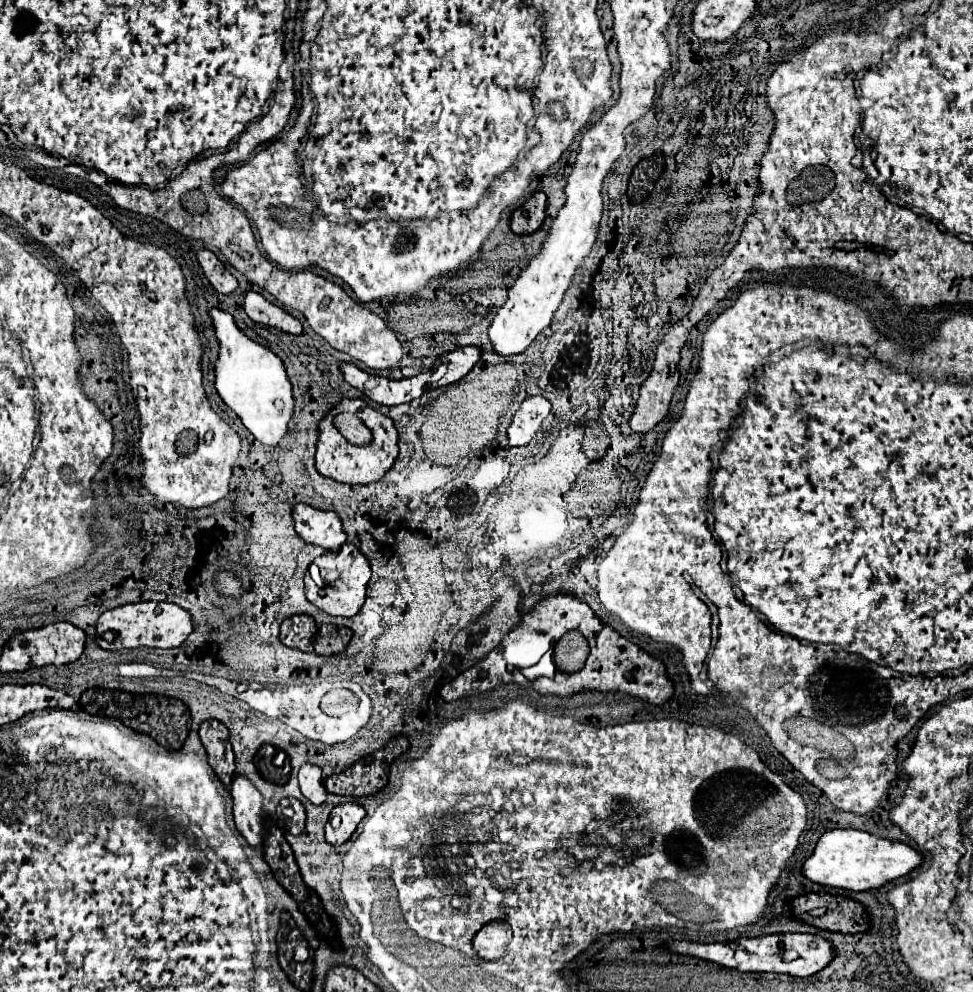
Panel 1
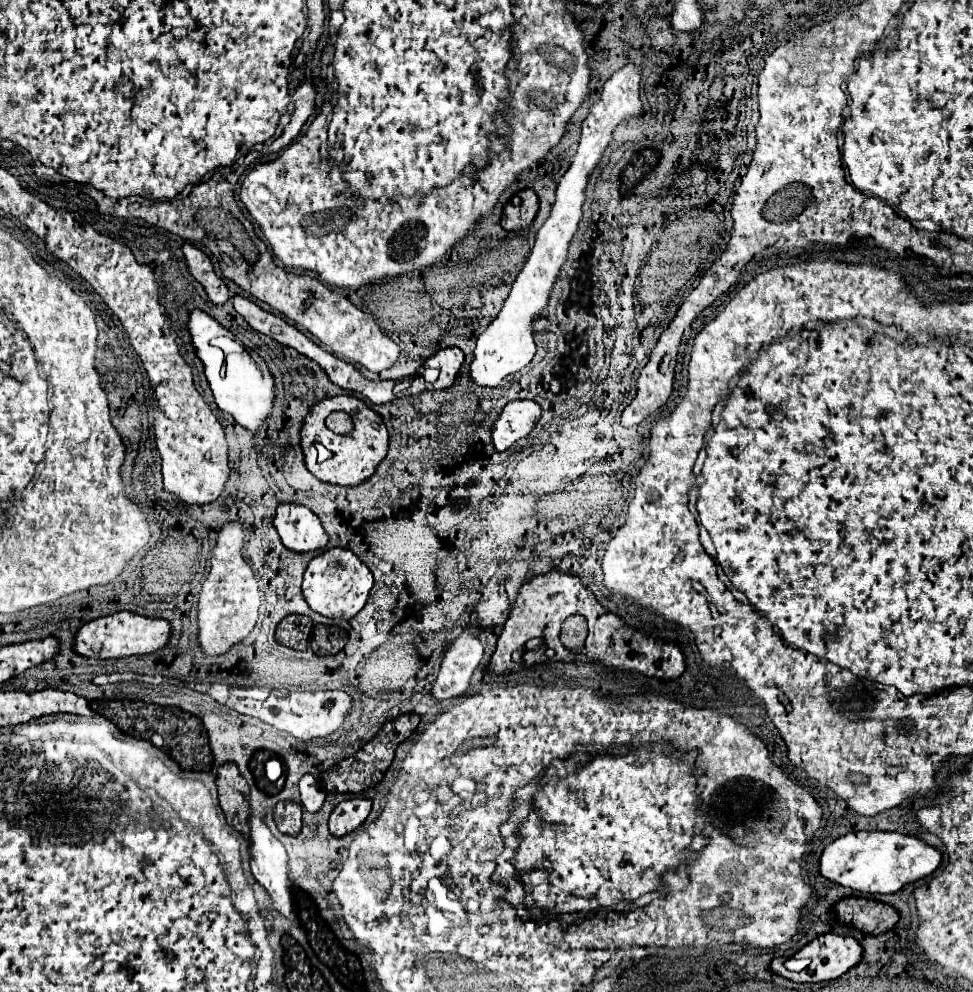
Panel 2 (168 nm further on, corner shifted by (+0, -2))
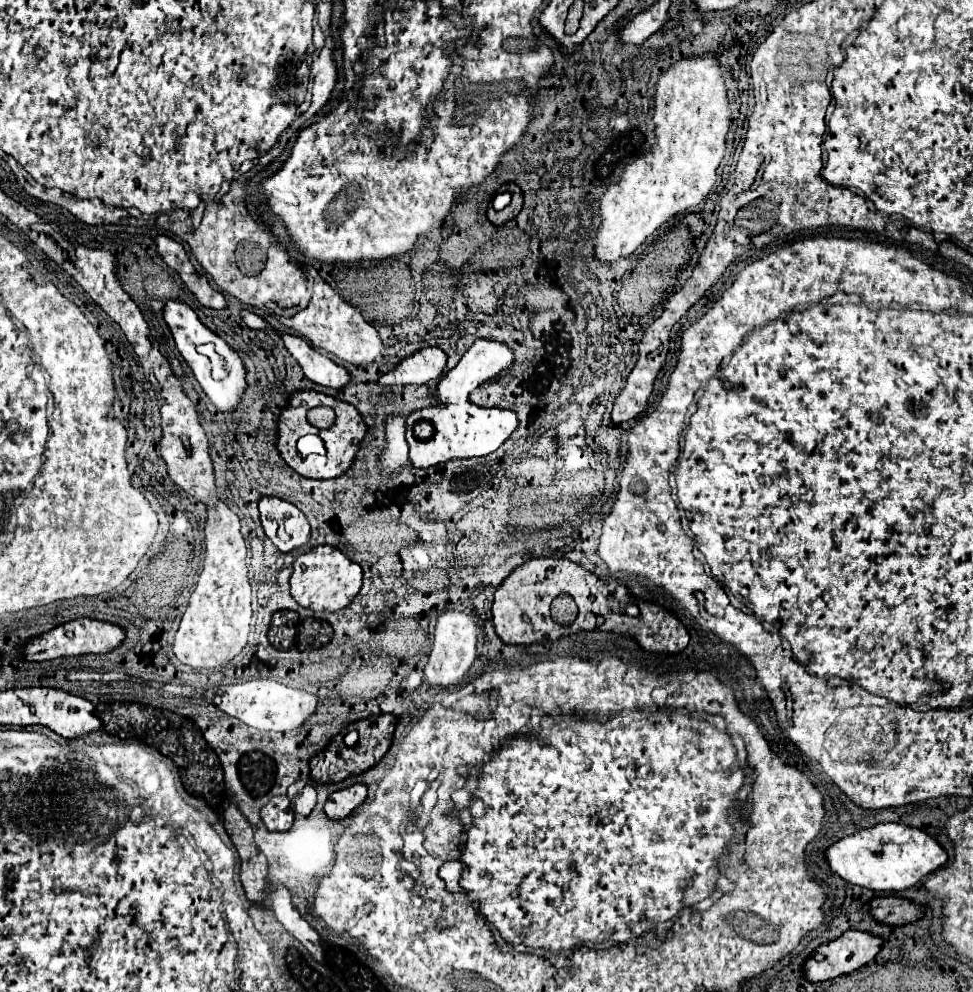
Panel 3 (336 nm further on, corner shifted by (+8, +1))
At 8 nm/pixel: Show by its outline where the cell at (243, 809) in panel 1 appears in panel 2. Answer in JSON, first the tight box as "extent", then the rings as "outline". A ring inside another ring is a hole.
{"extent":[248,816,296,920],"outline":[[[250,816],[248,820],[250,826],[250,868],[254,878],[268,890],[268,894],[272,896],[274,908],[280,910],[288,920],[296,920],[296,908],[292,902],[292,880],[288,876],[288,856],[284,850],[284,844],[280,840],[276,840],[276,836],[268,830],[268,826],[262,822],[262,818],[258,816]]]}

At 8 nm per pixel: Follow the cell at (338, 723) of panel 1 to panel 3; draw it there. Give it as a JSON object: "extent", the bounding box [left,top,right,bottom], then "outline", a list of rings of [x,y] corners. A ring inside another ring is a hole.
{"extent":[214,679,318,731],"outline":[[[258,679],[258,681],[246,681],[240,685],[222,687],[222,695],[216,695],[214,705],[220,711],[240,719],[250,727],[256,727],[262,731],[290,731],[290,729],[298,729],[302,721],[306,721],[316,711],[318,701],[314,695],[306,691],[292,689],[276,681]]]}

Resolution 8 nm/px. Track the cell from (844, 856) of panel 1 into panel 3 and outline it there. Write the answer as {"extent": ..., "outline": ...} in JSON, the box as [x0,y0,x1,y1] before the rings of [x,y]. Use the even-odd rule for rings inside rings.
{"extent":[826,823,948,891],"outline":[[[880,823],[834,843],[826,851],[826,859],[830,869],[850,885],[872,891],[902,891],[914,887],[922,877],[942,867],[948,855],[942,845],[922,829],[902,823]],[[882,839],[888,839],[888,843],[882,843]]]}

